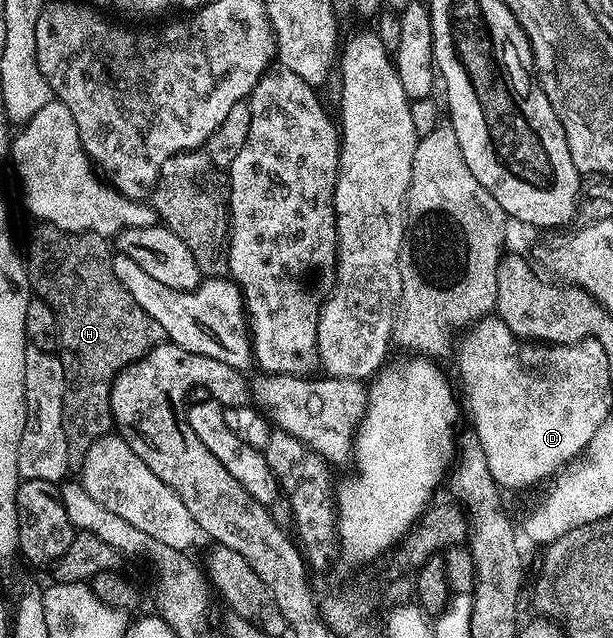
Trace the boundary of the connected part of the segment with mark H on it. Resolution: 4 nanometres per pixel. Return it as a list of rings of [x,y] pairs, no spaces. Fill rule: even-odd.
[[[46,224],[36,227],[31,234],[31,243],[28,244],[27,250],[25,246],[25,265],[34,297],[53,308],[59,325],[57,353],[65,368],[67,381],[67,391],[63,397],[65,444],[69,444],[69,460],[72,464],[79,464],[82,463],[85,452],[93,448],[95,441],[112,433],[111,389],[115,378],[129,364],[149,353],[154,346],[160,346],[165,341],[165,335],[161,324],[157,324],[157,320],[153,320],[153,316],[149,316],[149,312],[145,312],[141,304],[137,304],[137,300],[129,296],[125,284],[117,280],[111,267],[113,254],[104,235],[74,234]]]

